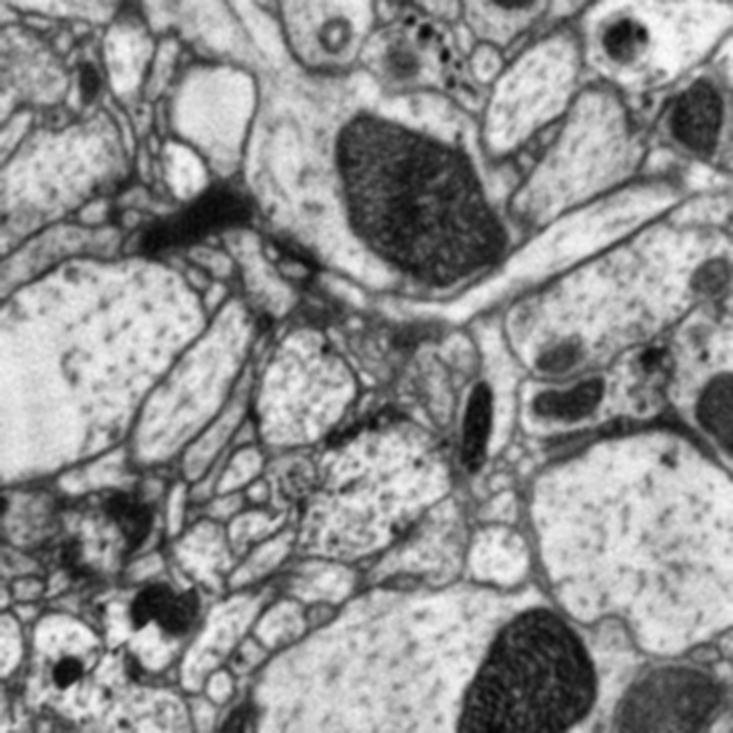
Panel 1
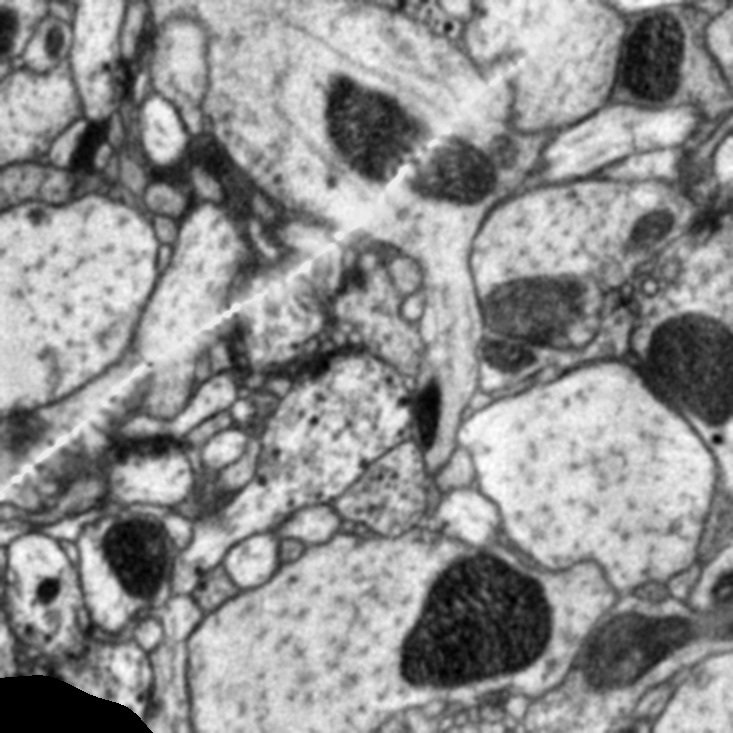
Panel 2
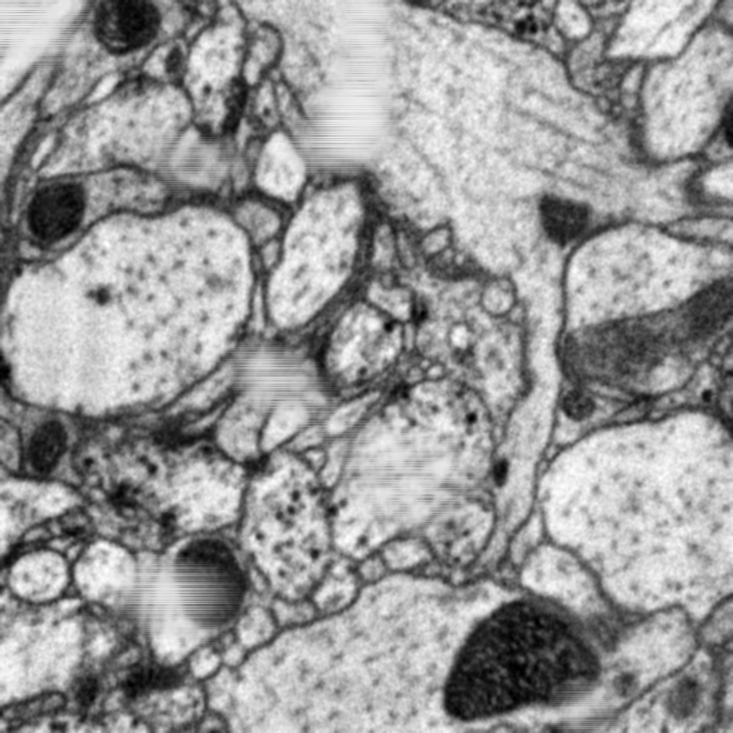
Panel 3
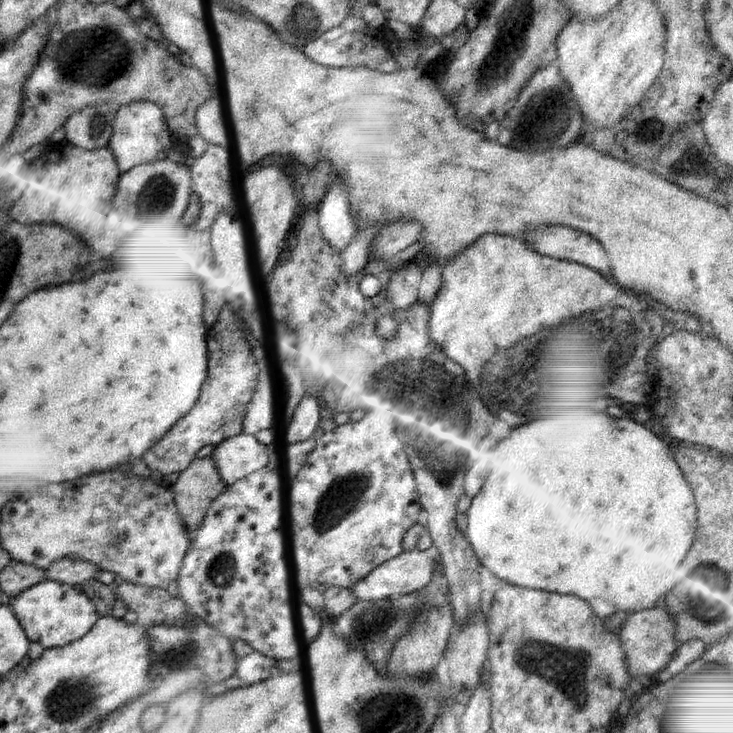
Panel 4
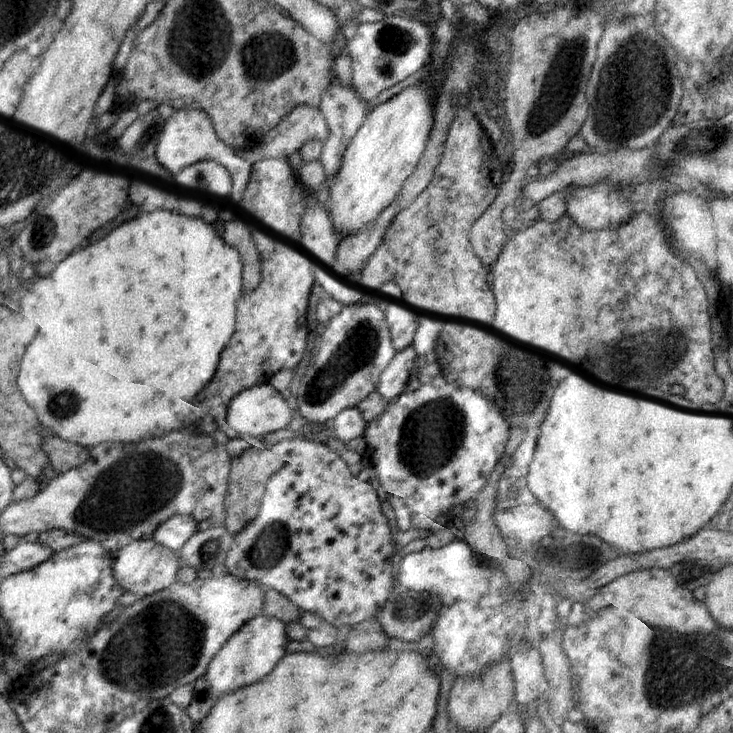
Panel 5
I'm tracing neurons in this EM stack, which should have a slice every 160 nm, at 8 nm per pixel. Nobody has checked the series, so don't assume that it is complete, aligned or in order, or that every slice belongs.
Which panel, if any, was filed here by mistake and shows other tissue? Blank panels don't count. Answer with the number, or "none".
none

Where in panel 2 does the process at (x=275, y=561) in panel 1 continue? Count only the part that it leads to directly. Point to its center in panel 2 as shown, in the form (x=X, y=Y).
(x=237, y=475)

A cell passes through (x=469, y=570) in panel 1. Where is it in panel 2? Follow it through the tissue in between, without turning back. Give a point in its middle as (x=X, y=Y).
(x=466, y=515)

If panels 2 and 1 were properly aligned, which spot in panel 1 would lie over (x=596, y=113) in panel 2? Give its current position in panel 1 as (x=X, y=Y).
(x=639, y=170)

